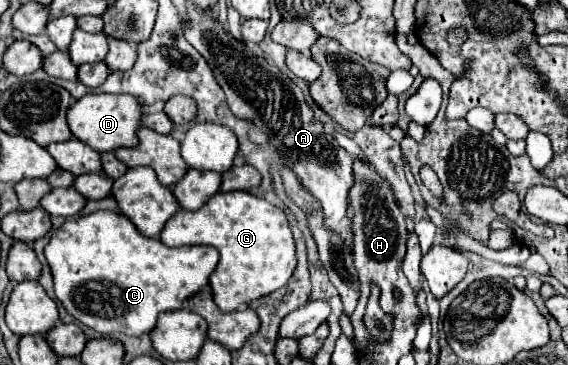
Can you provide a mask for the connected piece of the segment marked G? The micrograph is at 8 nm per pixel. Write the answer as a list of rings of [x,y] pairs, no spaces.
[[[250,192],[216,194],[198,212],[176,212],[176,216],[166,222],[160,240],[168,246],[210,244],[220,252],[220,262],[210,276],[210,286],[222,312],[240,310],[252,300],[286,286],[296,268],[296,244],[286,214]]]

